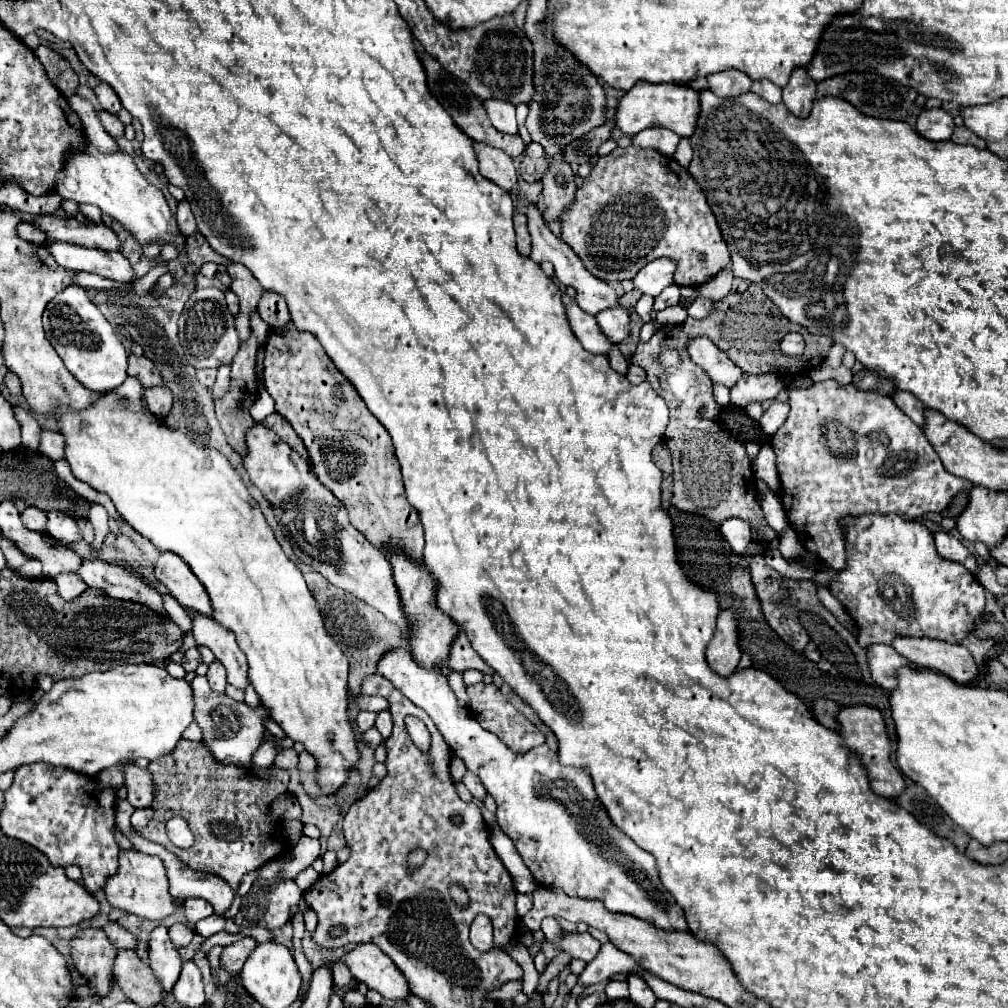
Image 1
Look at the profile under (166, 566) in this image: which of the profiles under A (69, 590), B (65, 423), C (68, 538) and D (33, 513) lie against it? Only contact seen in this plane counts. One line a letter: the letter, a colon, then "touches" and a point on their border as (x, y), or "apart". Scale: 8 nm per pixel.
A: apart
B: touches (193, 575)
C: apart
D: apart

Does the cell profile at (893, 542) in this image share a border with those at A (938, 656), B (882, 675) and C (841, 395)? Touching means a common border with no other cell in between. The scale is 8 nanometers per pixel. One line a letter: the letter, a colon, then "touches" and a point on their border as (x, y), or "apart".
A: touches (926, 636)
B: touches (879, 643)
C: touches (866, 513)

